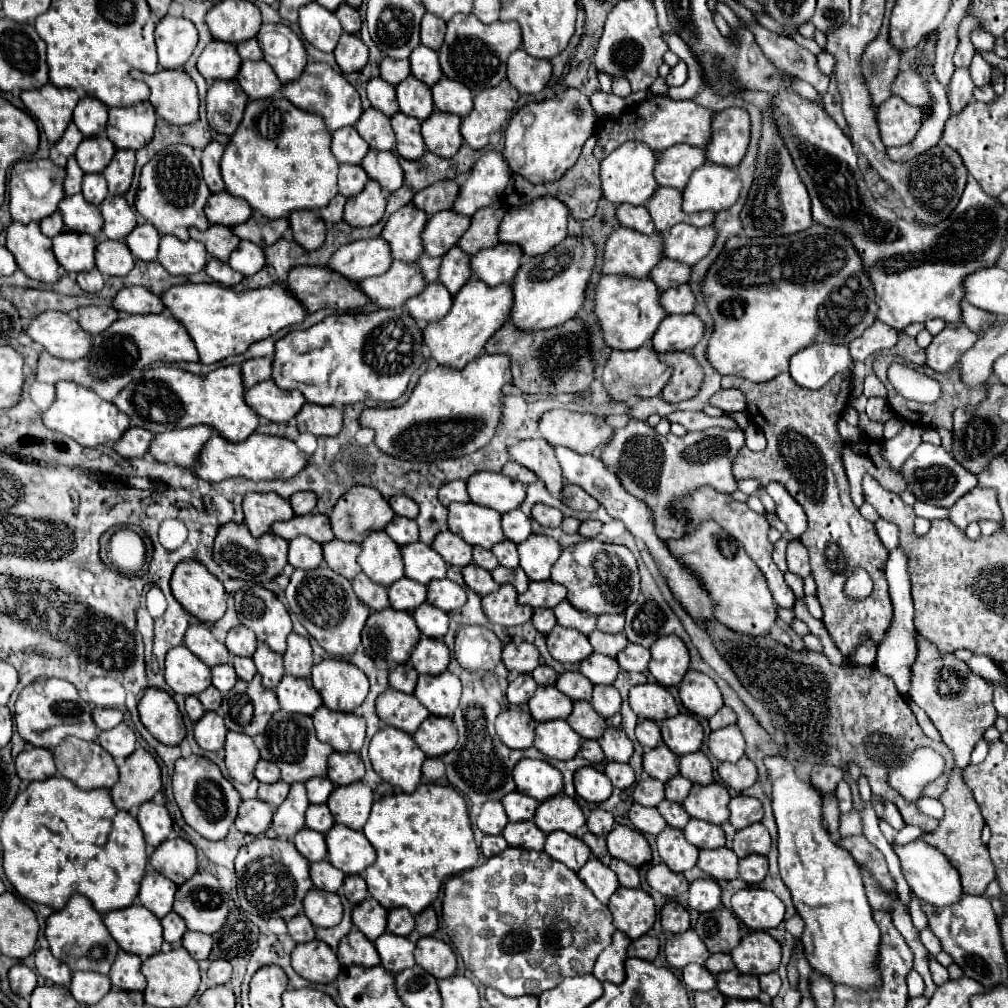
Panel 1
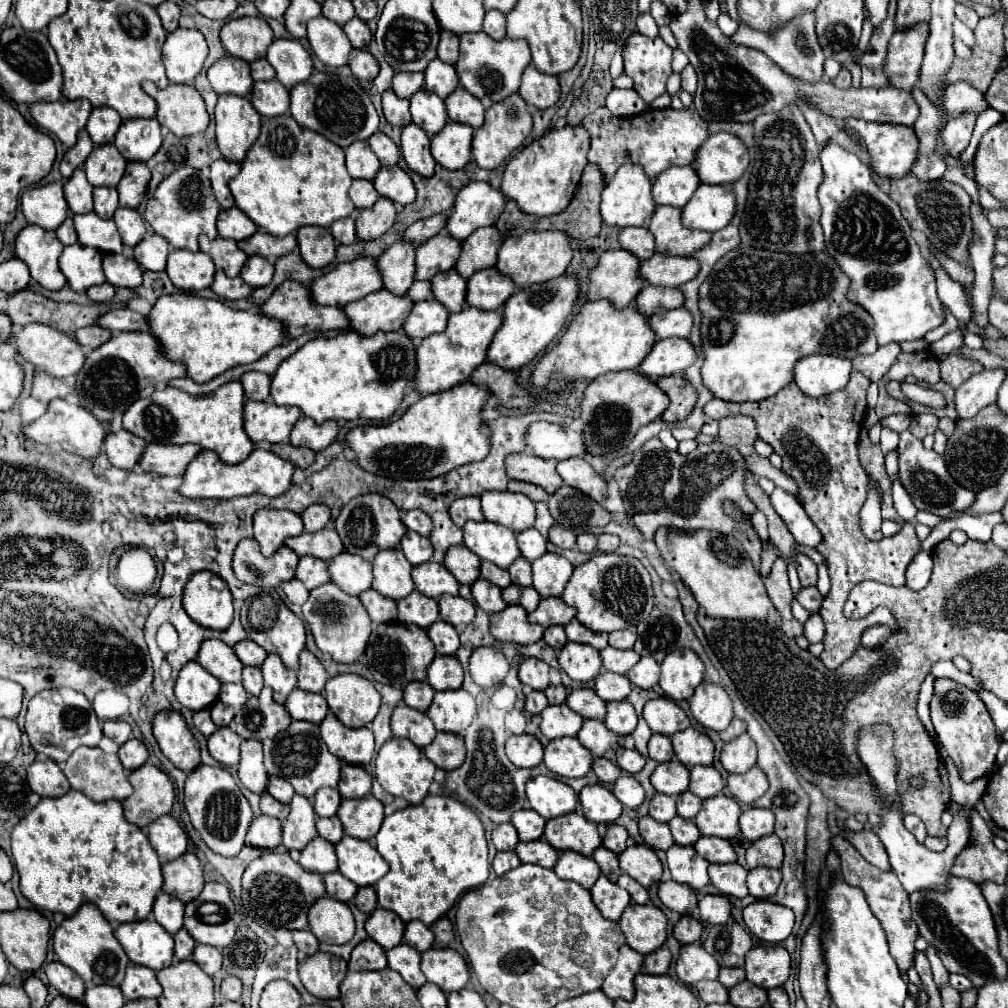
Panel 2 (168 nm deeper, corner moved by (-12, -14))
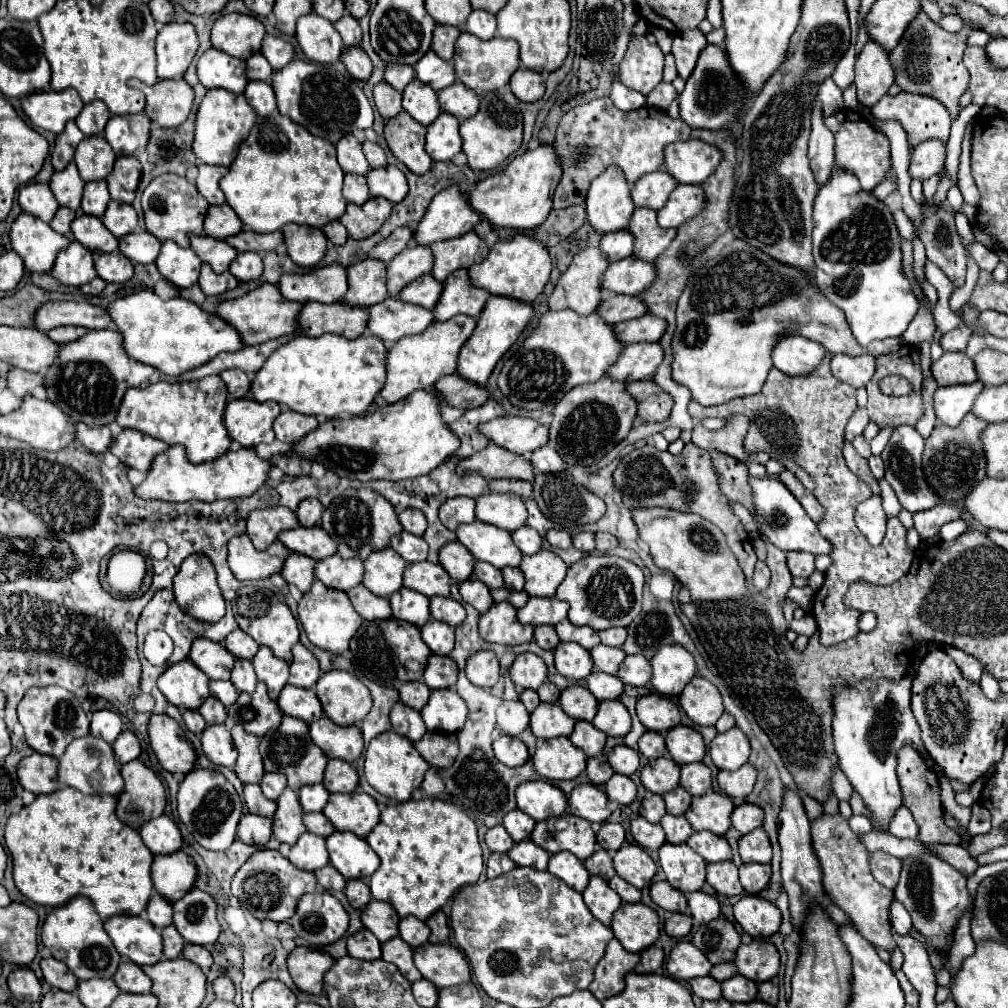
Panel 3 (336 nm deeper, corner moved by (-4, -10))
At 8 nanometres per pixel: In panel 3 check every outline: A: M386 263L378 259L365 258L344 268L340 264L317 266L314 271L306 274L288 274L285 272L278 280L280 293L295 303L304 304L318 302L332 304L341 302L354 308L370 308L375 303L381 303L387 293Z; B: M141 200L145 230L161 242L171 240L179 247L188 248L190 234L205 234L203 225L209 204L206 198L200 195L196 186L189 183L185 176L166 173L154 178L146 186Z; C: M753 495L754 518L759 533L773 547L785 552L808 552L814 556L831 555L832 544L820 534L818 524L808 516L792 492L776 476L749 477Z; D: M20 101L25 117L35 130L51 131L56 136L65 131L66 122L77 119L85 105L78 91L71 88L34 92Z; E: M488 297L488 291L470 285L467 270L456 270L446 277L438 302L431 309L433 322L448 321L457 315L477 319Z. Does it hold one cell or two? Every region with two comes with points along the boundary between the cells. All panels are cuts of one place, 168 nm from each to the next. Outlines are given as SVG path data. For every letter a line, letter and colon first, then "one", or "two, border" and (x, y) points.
A: two, border (347, 268), (347, 289), (341, 301)
B: one
C: one
D: one
E: one

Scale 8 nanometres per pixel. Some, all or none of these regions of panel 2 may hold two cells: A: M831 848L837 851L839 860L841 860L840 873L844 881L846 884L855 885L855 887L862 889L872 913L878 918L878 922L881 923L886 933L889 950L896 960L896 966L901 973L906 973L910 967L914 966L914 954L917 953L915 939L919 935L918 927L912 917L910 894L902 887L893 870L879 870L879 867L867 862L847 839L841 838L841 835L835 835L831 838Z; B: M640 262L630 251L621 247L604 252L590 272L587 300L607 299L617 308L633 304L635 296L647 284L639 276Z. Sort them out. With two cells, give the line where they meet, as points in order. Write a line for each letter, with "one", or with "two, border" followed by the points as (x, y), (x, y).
A: one
B: one

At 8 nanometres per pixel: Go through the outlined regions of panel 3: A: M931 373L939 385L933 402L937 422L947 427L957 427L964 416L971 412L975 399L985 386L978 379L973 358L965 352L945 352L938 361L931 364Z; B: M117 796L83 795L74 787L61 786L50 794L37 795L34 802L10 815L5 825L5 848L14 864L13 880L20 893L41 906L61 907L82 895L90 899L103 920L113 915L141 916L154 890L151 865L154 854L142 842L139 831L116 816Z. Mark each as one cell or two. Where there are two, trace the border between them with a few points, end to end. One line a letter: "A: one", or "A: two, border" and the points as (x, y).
A: two, border (978, 380), (967, 384), (939, 386)
B: one

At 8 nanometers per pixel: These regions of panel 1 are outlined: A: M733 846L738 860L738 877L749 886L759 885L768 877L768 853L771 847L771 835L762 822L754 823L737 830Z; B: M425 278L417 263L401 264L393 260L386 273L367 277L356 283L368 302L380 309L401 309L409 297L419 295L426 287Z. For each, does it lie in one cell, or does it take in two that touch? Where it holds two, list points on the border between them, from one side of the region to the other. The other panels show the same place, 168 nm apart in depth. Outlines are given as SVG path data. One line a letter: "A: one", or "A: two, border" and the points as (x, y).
A: two, border (766, 856), (750, 853), (739, 859)
B: one

